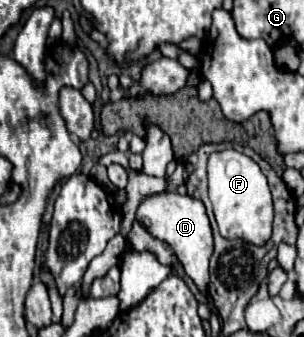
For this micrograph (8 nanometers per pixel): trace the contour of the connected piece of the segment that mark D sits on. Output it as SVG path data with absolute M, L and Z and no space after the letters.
M162 192L152 194L146 200L140 202L136 220L158 240L168 242L172 250L176 252L180 264L184 266L186 274L194 280L200 292L206 290L210 278L208 278L208 262L214 252L214 238L212 238L212 226L206 214L206 208L200 200L182 196L178 192Z

